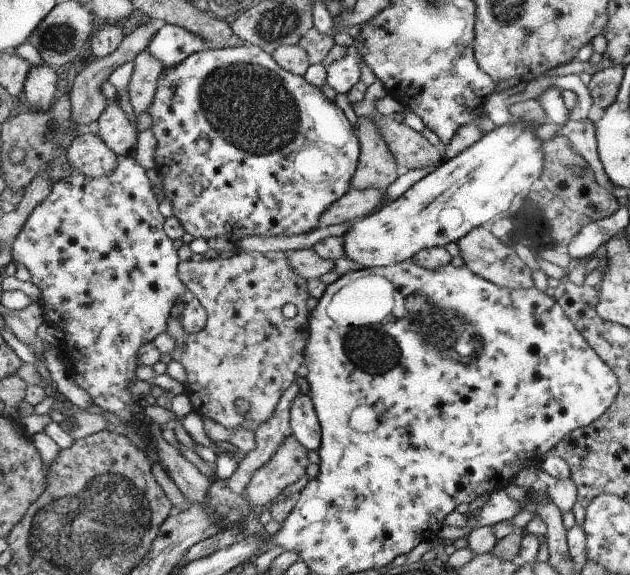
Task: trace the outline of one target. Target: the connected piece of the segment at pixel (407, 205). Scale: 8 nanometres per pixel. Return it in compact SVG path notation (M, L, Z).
M514 118L512 122L485 133L480 142L454 159L445 159L397 200L385 204L380 210L361 218L361 221L354 221L351 229L343 236L345 256L364 268L393 266L412 259L421 250L457 242L477 227L489 224L505 209L509 209L516 197L527 195L531 185L542 175L543 143L533 131L533 124L536 123Z

